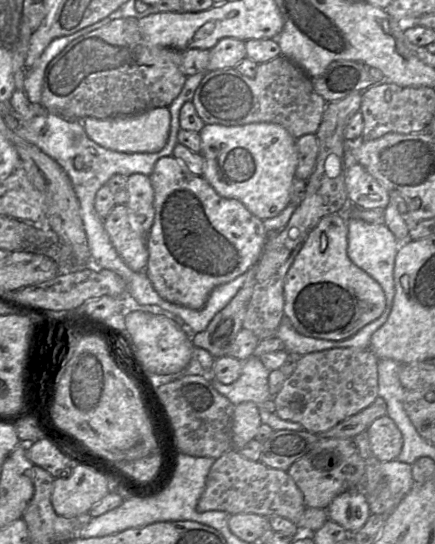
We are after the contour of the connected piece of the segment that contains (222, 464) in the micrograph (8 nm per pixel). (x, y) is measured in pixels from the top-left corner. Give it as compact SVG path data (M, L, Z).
M231 448L217 458L206 478L205 489L197 503L198 512L210 510L233 514L257 514L270 518L280 516L298 524L306 508L303 494L287 471L251 461Z

